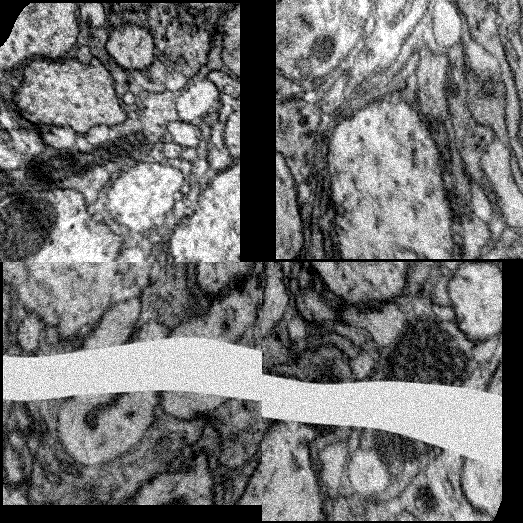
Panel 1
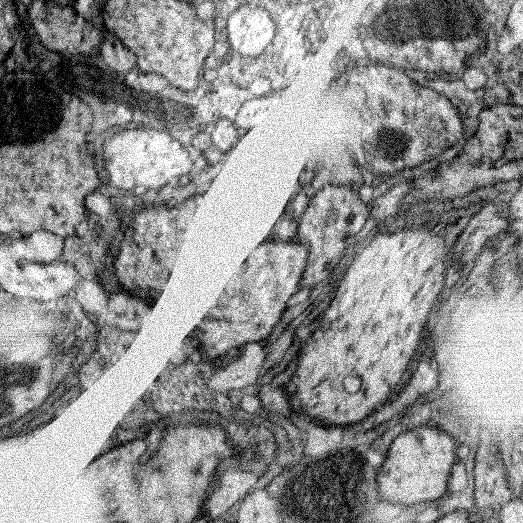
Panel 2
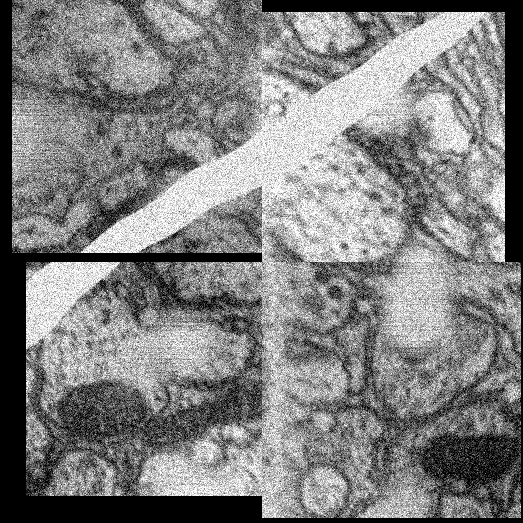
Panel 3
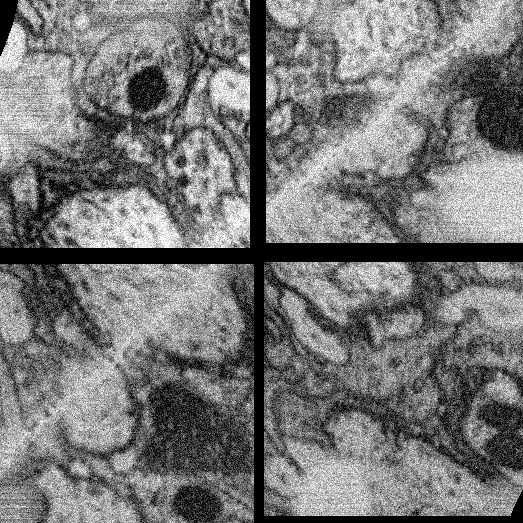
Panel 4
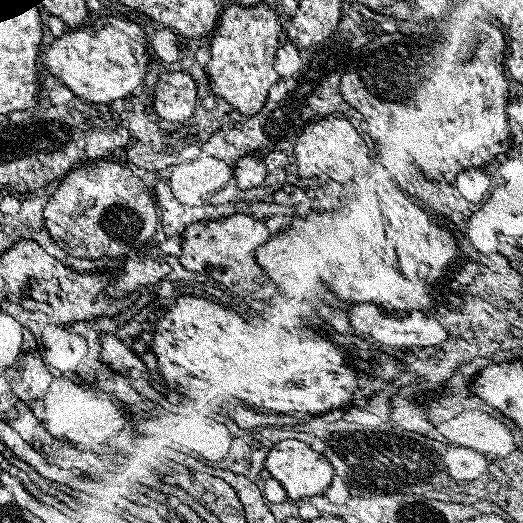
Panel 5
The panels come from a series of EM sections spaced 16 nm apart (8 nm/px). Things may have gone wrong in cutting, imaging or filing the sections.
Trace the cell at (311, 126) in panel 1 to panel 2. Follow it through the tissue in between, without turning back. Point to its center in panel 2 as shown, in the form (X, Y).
(331, 222)

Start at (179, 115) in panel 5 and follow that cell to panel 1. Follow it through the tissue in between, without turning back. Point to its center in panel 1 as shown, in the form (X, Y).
(130, 46)

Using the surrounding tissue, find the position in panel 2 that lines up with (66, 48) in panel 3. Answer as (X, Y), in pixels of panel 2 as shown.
(133, 486)

